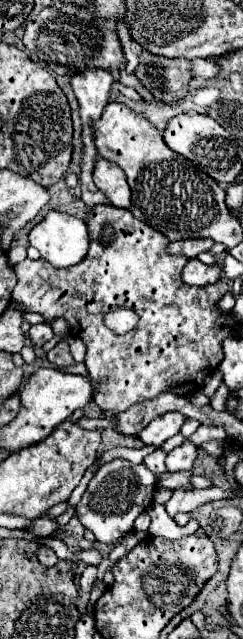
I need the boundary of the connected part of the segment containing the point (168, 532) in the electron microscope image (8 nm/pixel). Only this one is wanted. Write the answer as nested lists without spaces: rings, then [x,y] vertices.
[[[153,504],[147,514],[151,516],[151,526],[149,526],[149,534],[151,536],[161,536],[161,538],[169,538],[169,540],[177,540],[177,538],[183,538],[183,536],[189,536],[189,534],[195,534],[195,530],[199,528],[199,522],[197,520],[189,520],[185,524],[185,528],[177,526],[173,522],[173,518],[165,512],[165,506],[163,504]]]

